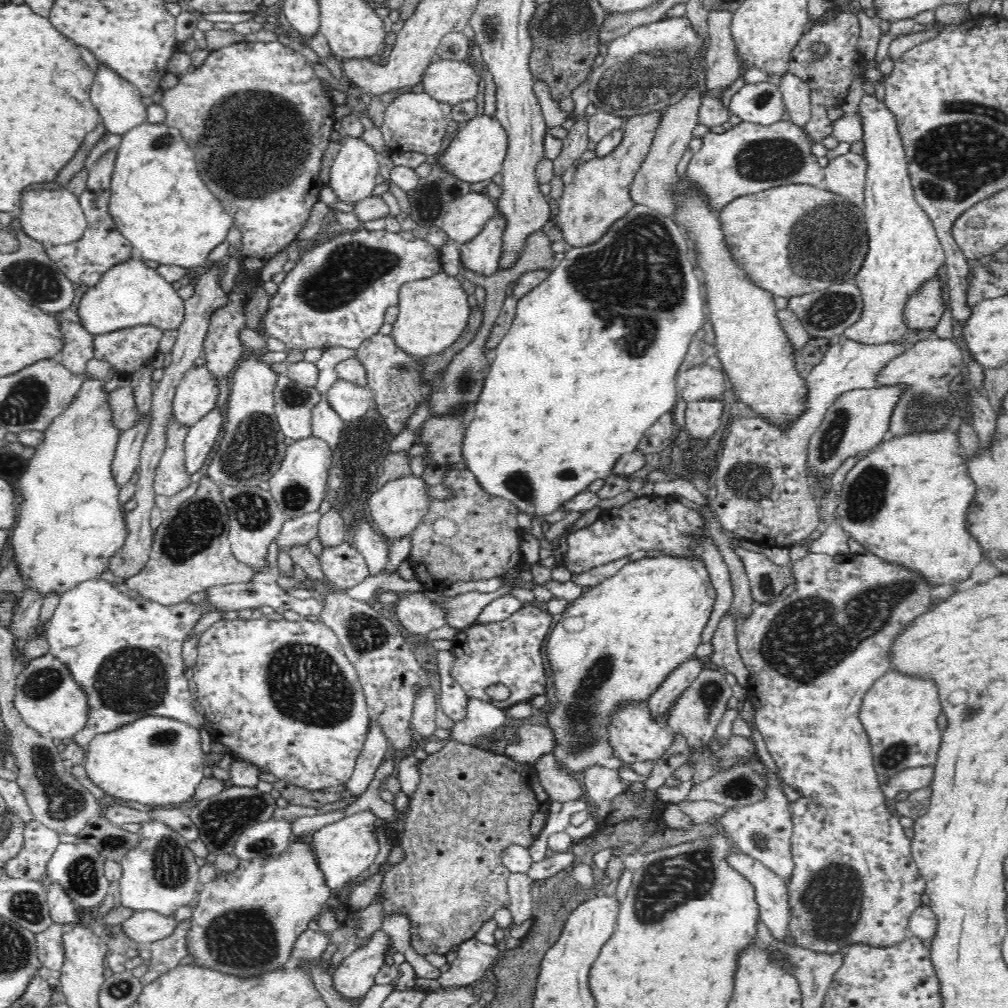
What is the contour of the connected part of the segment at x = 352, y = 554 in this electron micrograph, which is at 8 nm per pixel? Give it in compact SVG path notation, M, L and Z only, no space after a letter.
M348 542L336 548L323 549L320 562L325 582L342 590L348 590L369 577L363 554L352 548Z

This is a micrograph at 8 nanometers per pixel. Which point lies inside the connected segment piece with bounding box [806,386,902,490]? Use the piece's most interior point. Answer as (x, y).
(857, 421)

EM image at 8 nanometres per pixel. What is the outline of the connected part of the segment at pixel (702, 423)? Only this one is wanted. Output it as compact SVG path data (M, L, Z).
M722 400L694 401L684 408L684 429L697 440L709 439L721 428Z

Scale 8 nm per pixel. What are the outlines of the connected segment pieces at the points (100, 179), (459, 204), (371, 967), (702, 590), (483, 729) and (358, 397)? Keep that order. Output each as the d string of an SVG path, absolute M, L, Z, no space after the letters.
M115 149L105 152L88 170L79 205L85 214L85 232L74 242L65 242L45 247L48 256L58 265L64 276L75 286L94 286L113 266L128 262L132 256L129 242L115 229L108 214L109 182L115 161Z
M474 191L454 198L443 210L439 225L448 238L460 245L471 239L491 217L498 214L495 201L485 191Z
M382 930L374 932L366 946L357 948L329 974L331 989L344 1002L359 1003L374 985L374 978L384 964L391 948L390 939Z
M658 554L626 563L612 576L583 592L580 598L568 601L542 648L543 658L548 660L546 664L552 672L552 706L543 711L542 723L554 736L550 756L564 772L579 776L591 766L616 770L623 767L608 741L612 714L624 704L645 701L672 670L695 658L694 652L702 642L701 633L714 610L715 600L716 591L702 557L684 560Z
M467 695L465 702L466 720L455 724L448 740L469 744L470 740L493 741L496 731L510 723L502 709L494 702L484 701Z
M342 379L336 380L326 390L326 394L322 394L322 400L328 403L328 407L344 422L362 418L373 406L368 384L360 386Z

